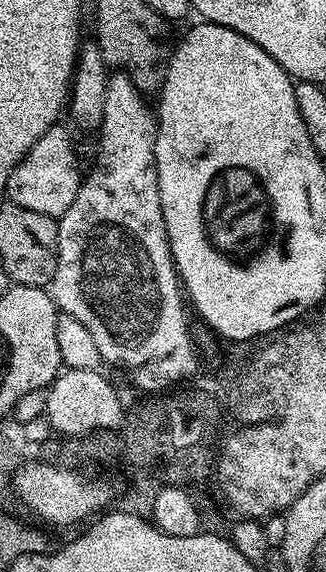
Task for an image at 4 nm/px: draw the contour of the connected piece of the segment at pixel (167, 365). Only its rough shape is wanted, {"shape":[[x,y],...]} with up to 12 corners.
{"shape":[[108,74],[58,216],[62,314],[142,387],[190,374],[157,115]]}

